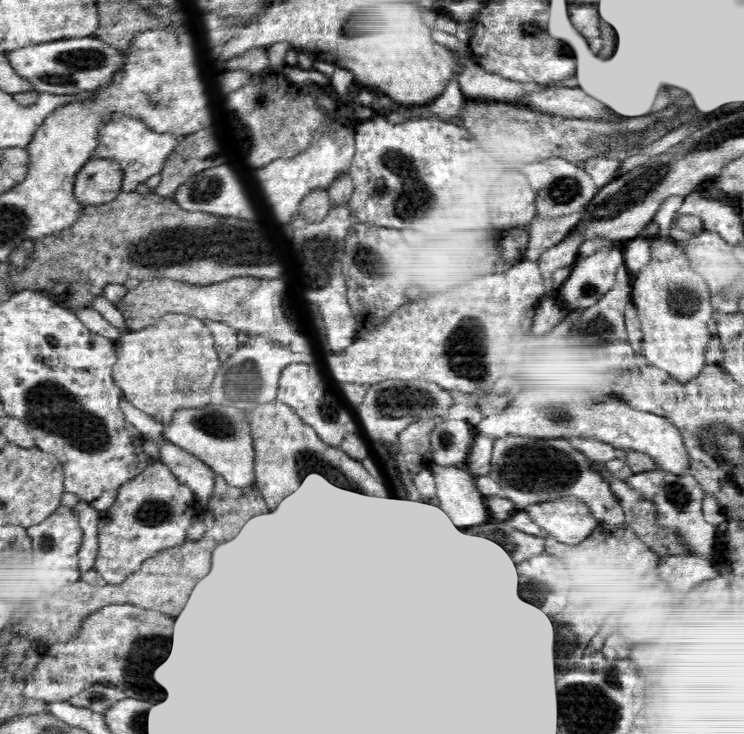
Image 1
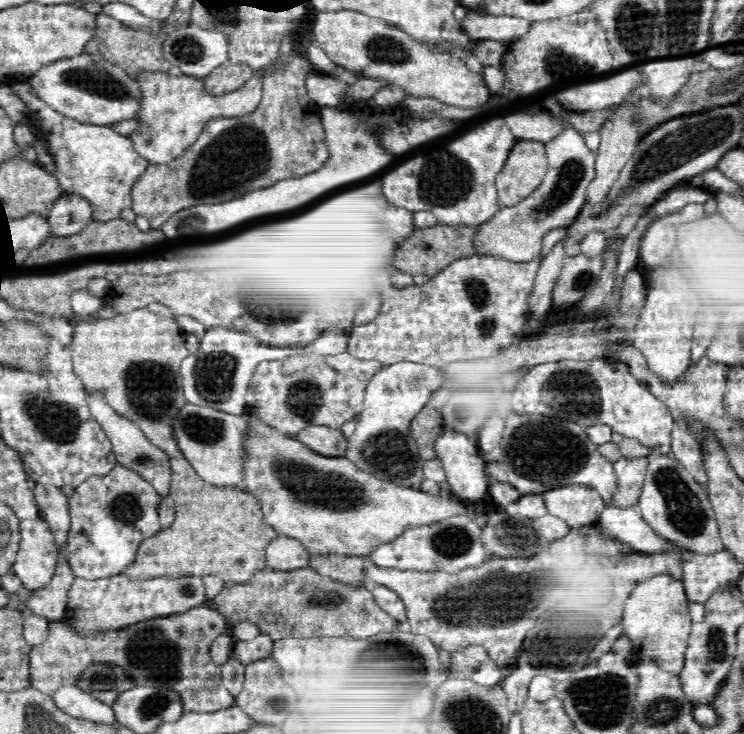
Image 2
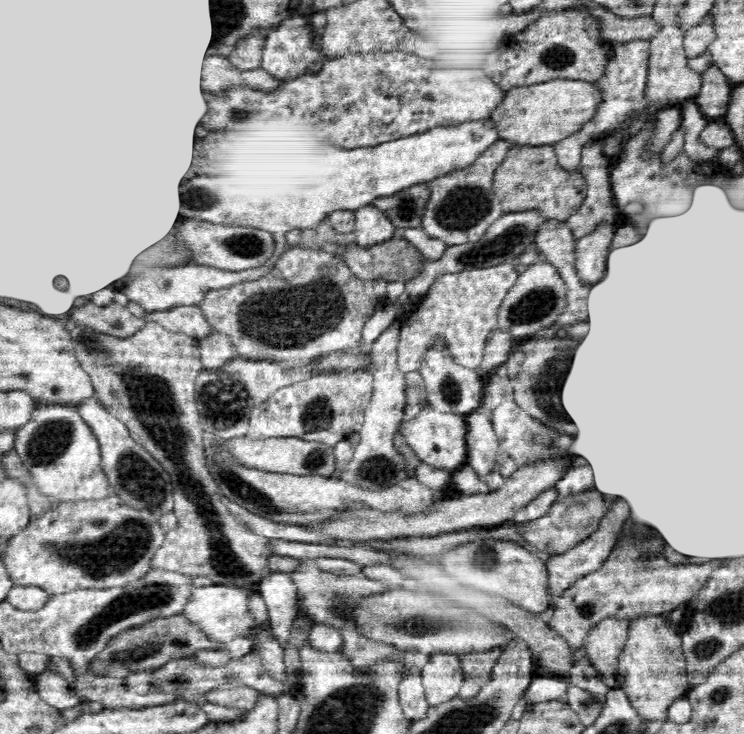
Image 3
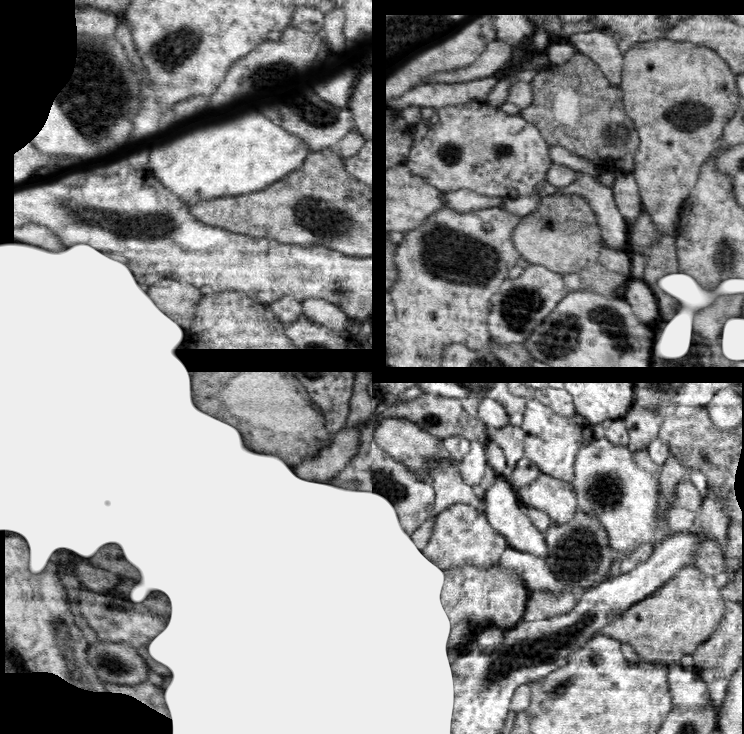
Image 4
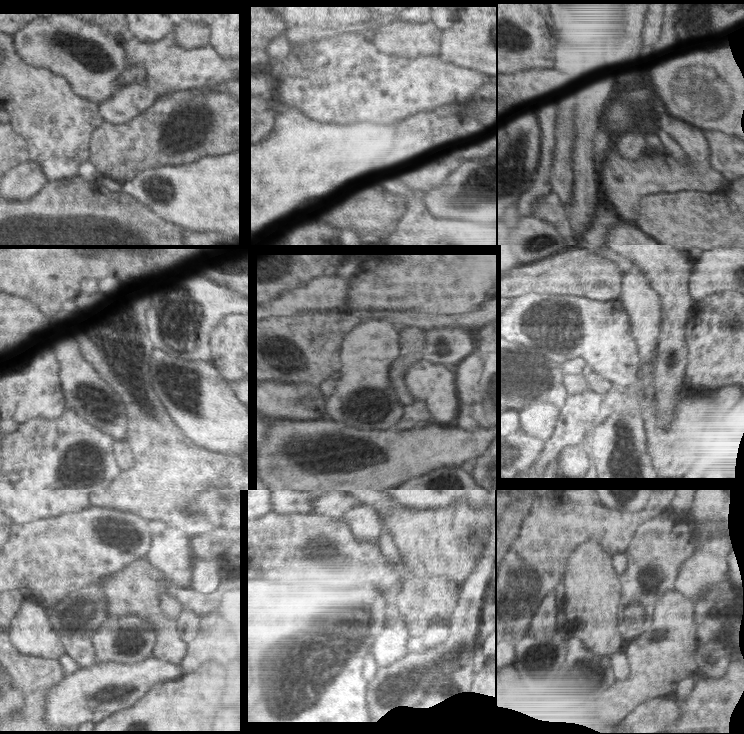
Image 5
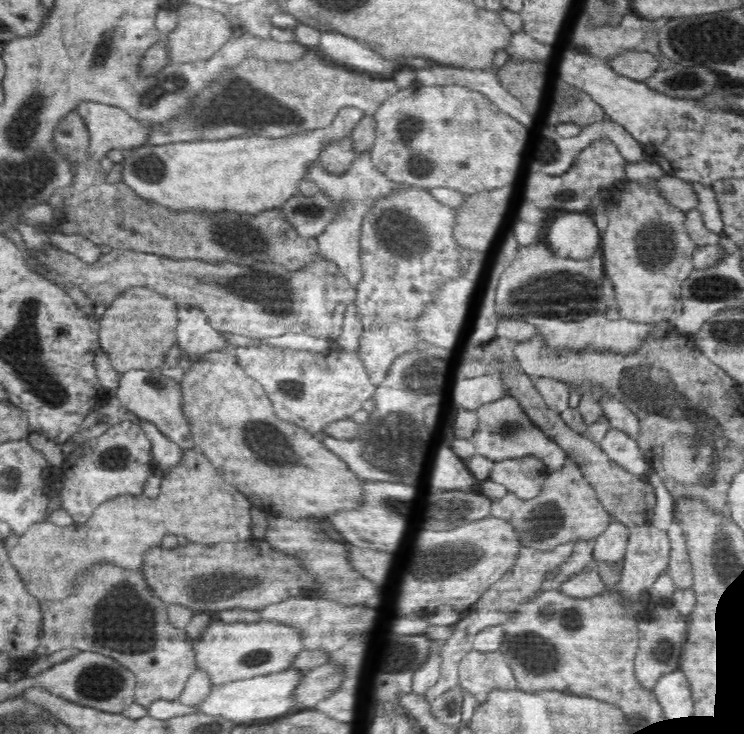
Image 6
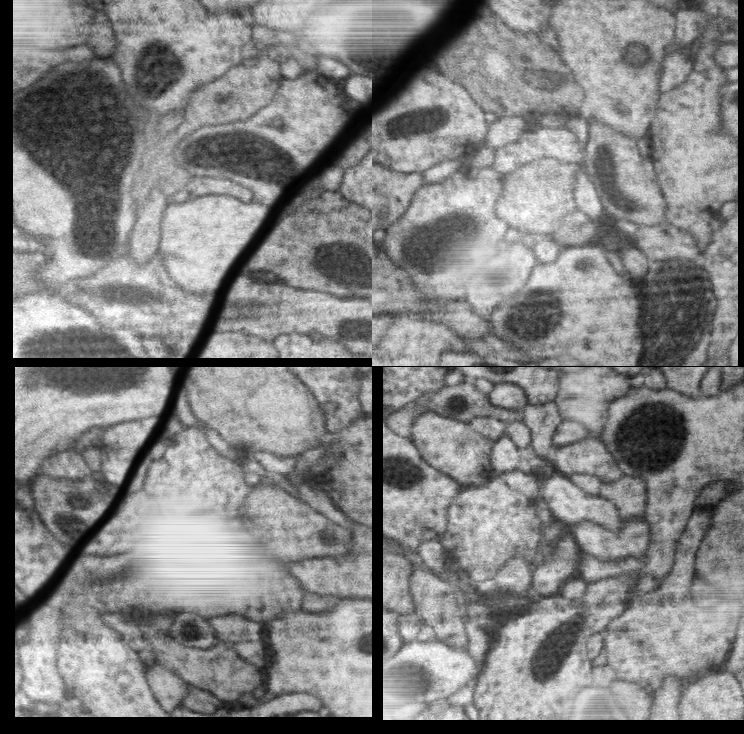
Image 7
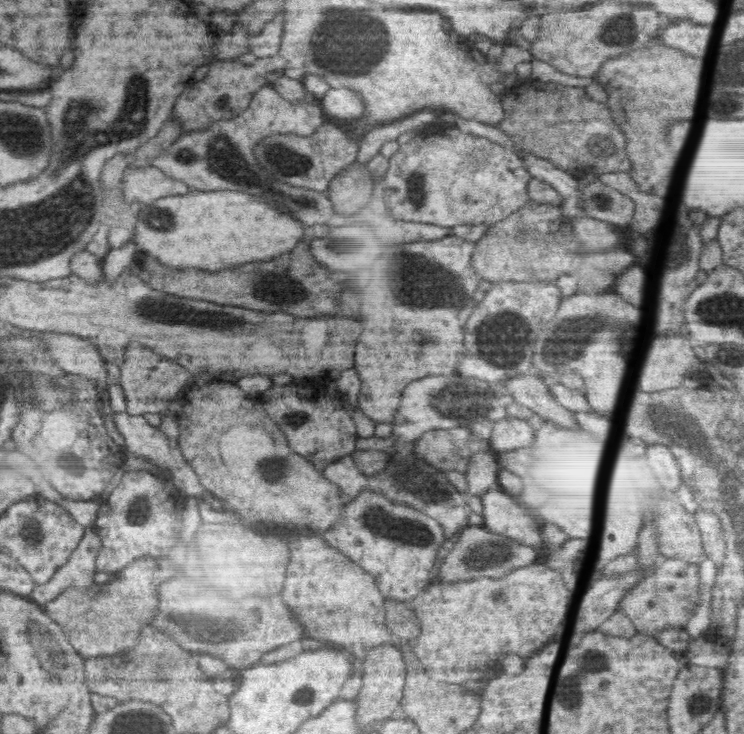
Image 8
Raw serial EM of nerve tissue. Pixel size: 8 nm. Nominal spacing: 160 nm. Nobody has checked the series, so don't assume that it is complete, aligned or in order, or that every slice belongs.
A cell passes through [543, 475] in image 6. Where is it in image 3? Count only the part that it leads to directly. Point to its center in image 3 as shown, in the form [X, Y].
[582, 478]

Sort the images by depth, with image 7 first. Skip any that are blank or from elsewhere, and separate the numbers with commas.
7, 4, 8, 6, 1, 2, 5, 3

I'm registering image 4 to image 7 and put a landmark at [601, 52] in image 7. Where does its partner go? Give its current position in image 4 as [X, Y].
[656, 103]

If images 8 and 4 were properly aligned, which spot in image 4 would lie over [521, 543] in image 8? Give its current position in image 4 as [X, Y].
[506, 522]

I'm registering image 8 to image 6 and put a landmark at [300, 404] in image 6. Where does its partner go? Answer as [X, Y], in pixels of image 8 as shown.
[314, 434]

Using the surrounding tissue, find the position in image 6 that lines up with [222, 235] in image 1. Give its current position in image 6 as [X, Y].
[184, 214]

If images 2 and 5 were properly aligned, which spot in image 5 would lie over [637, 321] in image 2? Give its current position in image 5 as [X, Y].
[618, 265]

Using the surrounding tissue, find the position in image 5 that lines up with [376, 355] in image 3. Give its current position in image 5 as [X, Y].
[351, 301]

